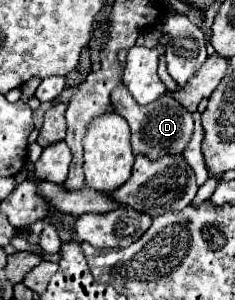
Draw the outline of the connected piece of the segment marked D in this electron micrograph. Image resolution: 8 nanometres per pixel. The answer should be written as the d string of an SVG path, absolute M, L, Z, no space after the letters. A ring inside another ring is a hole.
M118 83L112 91L112 103L116 103L118 115L122 115L132 129L132 149L136 155L150 155L150 159L158 159L158 155L182 155L184 153L192 137L194 121L188 111L182 111L182 107L178 107L174 99L170 99L170 93L164 93L152 105L138 105L132 99L130 91L126 91L126 87Z

